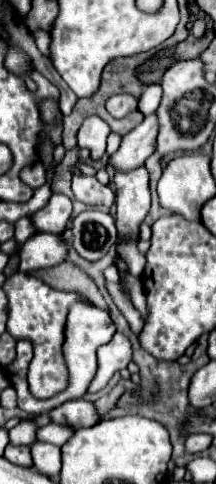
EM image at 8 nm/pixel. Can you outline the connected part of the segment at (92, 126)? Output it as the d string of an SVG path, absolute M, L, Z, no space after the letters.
M90 116L78 130L78 146L88 148L92 160L100 160L106 154L108 134L110 134L108 124L98 120L98 116Z

